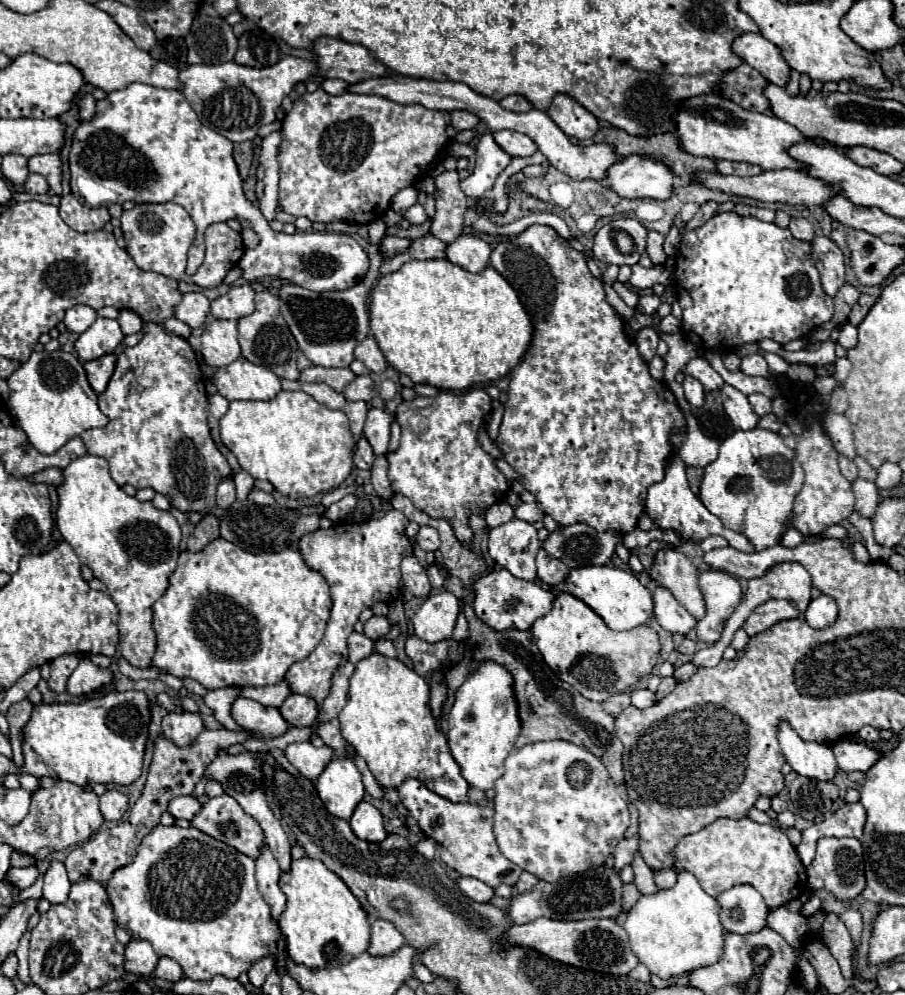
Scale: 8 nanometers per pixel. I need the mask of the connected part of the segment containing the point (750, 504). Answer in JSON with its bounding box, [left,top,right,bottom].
[700,429,804,551]

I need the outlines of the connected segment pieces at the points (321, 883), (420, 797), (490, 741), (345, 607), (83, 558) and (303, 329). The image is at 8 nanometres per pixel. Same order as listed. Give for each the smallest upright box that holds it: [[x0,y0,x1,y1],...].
[[280,857,370,971],[396,779,522,887],[448,661,520,791],[284,509,412,705],[56,455,182,667],[278,220,387,367]]

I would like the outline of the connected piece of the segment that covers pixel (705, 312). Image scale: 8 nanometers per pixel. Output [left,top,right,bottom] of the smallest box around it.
[674,211,834,349]

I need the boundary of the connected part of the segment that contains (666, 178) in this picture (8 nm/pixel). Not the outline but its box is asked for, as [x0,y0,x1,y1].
[610,157,674,201]

